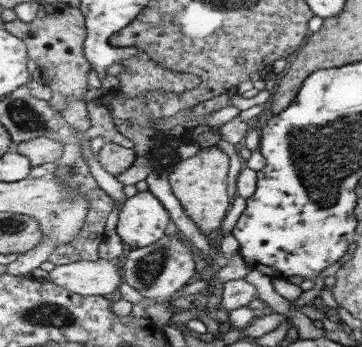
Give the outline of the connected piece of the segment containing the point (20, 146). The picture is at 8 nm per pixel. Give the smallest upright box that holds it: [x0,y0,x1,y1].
[16,137,62,168]

